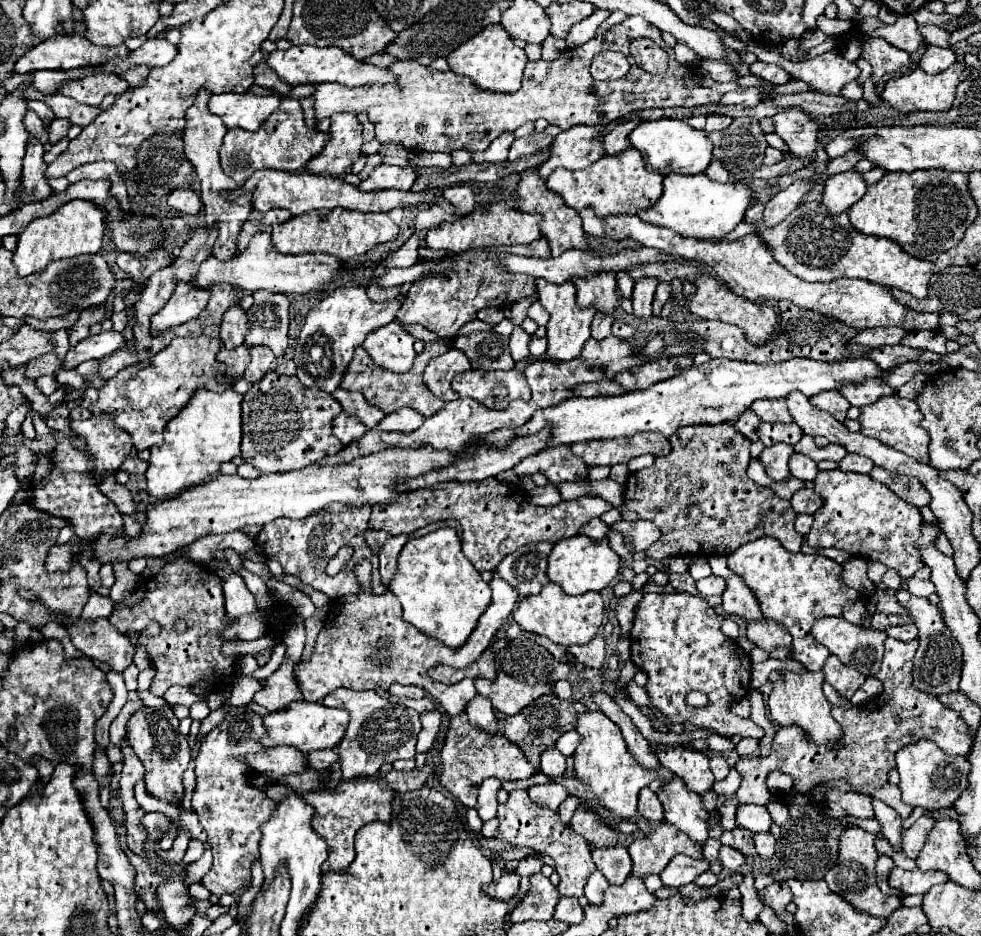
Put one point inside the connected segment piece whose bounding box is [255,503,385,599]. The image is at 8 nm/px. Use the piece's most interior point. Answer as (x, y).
(302, 548)

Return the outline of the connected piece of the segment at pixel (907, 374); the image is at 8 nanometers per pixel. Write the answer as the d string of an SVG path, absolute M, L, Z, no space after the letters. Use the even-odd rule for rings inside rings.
M905 363L905 365L897 365L897 369L889 369L885 373L885 377L881 377L881 379L883 379L883 383L887 383L889 387L893 387L897 391L901 385L905 385L911 379L911 375L915 371L925 371L931 375L941 369L945 369L945 365L941 365L941 363Z

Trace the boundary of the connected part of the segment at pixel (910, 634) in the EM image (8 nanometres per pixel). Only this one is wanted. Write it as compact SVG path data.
M909 623L903 627L889 627L889 629L885 629L885 633L899 641L913 641L917 637L917 627L913 623Z

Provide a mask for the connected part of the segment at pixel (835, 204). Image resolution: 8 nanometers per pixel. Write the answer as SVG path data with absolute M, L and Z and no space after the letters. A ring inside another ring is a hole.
M845 171L831 175L825 181L821 203L827 207L829 213L837 215L847 211L855 201L859 201L867 191L867 185L863 181L863 175L857 171Z

